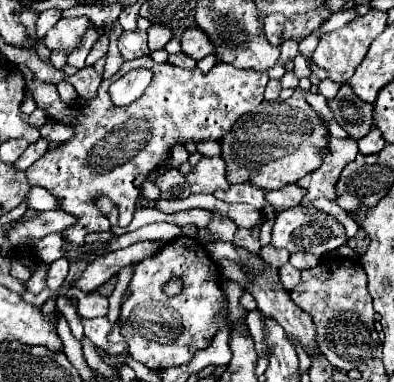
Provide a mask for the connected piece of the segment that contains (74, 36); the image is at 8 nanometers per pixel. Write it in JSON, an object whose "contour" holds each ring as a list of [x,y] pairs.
{"contour":[[[81,16],[81,18],[61,18],[53,28],[51,32],[45,34],[43,38],[43,44],[49,48],[49,50],[65,50],[65,54],[71,54],[73,48],[63,48],[63,42],[83,42],[83,36],[89,28],[91,20],[87,16]]]}

